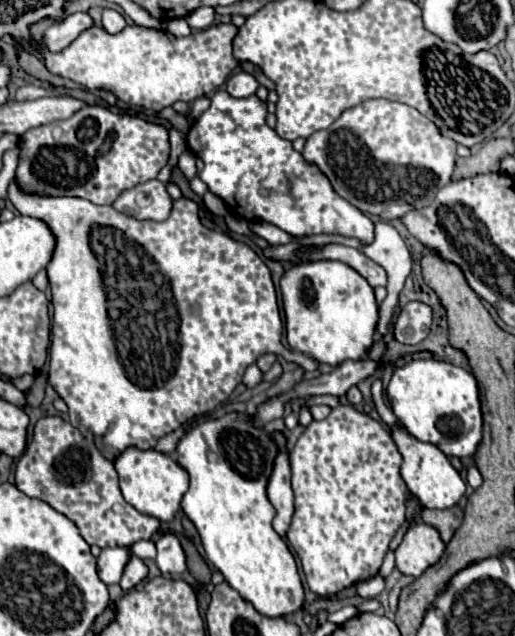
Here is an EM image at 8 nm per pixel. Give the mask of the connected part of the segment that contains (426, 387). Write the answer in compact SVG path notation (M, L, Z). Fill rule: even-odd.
M412 360L404 368L394 370L386 392L396 418L414 438L438 446L446 456L468 458L478 450L482 408L472 372L442 360Z

